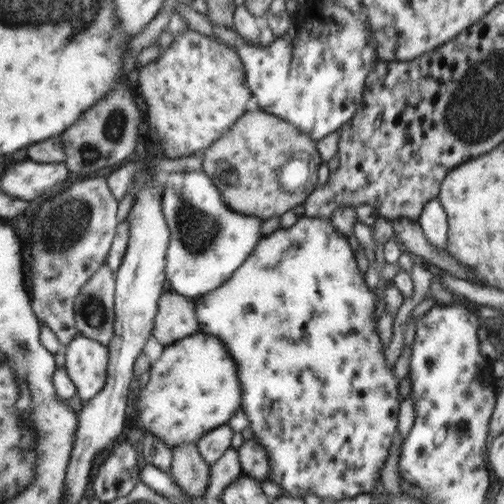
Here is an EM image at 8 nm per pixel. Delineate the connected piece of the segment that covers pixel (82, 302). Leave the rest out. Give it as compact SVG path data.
M106 262L99 265L92 278L76 295L75 323L78 336L107 346L113 324L113 274Z

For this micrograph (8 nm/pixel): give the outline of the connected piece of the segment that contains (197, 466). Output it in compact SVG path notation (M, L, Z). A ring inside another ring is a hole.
M185 442L170 449L169 476L185 494L201 498L209 482L207 463L197 452L195 442Z

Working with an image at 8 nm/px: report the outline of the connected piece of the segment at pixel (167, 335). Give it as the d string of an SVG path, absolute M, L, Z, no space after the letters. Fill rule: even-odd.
M171 290L163 293L153 322L153 338L161 346L171 345L176 340L188 337L197 332L199 326L193 298Z

